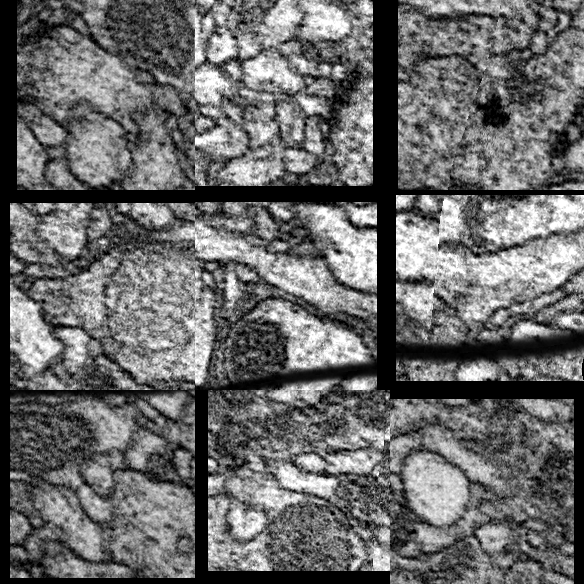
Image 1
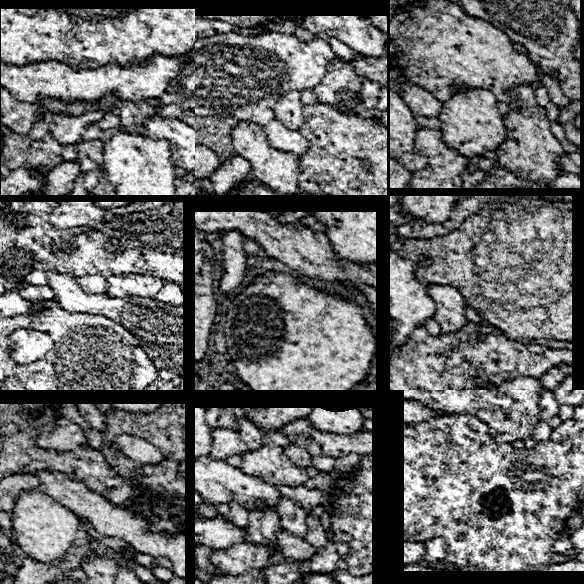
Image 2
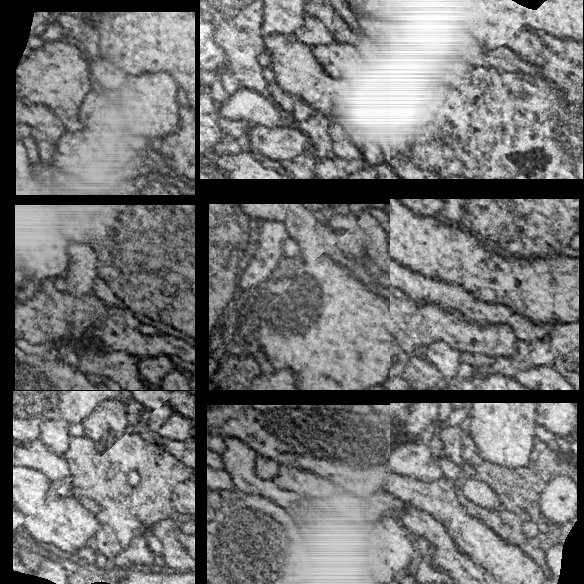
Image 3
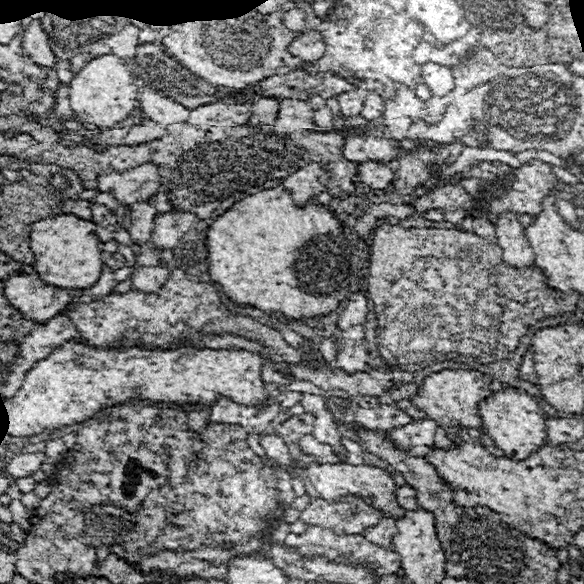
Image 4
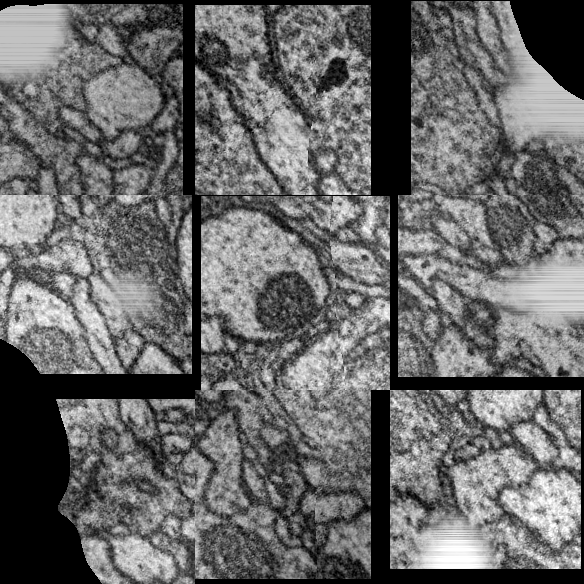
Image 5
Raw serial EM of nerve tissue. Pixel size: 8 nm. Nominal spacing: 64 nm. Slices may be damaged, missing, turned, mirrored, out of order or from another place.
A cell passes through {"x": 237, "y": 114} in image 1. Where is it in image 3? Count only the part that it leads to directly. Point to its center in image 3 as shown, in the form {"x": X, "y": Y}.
{"x": 302, "y": 110}

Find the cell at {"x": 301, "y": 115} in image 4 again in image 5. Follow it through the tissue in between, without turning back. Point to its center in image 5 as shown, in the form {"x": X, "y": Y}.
{"x": 152, "y": 367}

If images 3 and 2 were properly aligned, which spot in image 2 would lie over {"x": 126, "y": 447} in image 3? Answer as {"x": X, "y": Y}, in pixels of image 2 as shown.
{"x": 348, "y": 132}

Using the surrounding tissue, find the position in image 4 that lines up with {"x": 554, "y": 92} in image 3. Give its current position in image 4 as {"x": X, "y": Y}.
{"x": 144, "y": 549}

